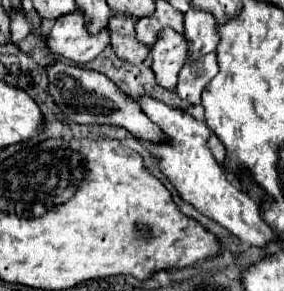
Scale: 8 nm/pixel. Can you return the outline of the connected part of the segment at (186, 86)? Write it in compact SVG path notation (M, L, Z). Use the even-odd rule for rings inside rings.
M209 52L199 60L189 60L179 74L179 84L175 88L177 94L191 104L201 104L199 96L203 88L211 82L211 78L217 74L217 68L219 64L215 52Z

